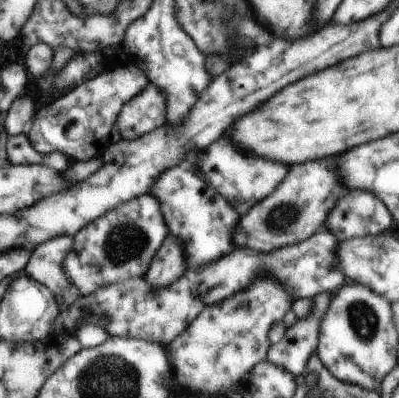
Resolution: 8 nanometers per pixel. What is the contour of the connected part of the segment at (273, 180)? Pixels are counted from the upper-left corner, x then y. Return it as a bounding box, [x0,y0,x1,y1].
[197,137,287,215]

